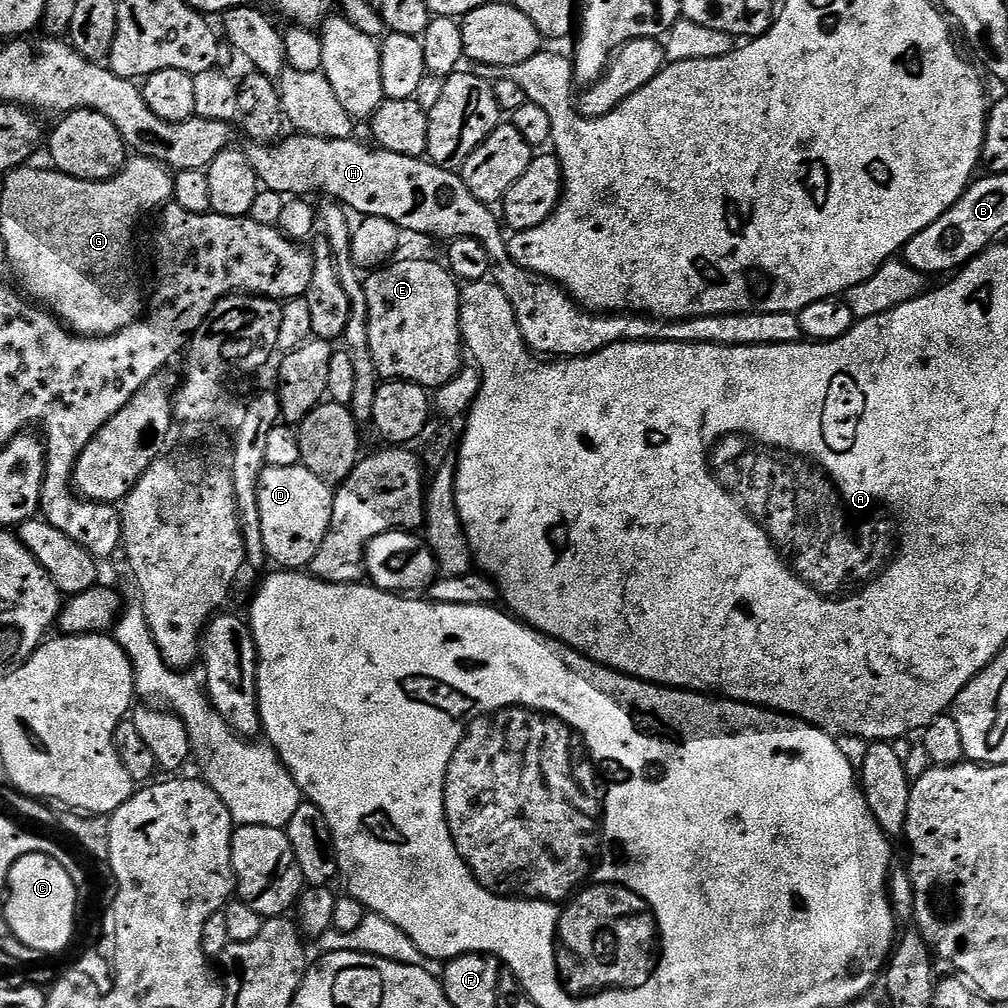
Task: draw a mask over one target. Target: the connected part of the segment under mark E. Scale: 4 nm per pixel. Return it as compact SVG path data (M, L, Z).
M422 258L399 260L375 269L364 282L370 354L378 374L385 381L408 380L425 390L435 390L455 378L465 363L463 360L466 360L466 349L460 334L461 285L441 261Z

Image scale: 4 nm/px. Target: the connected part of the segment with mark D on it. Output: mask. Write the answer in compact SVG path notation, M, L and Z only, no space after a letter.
M303 464L294 466L264 467L258 478L258 518L262 518L262 542L266 546L268 560L280 570L304 570L308 563L318 554L322 547L322 538L326 538L326 530L330 530L330 518L334 514L333 485L328 484L318 474L314 474Z

